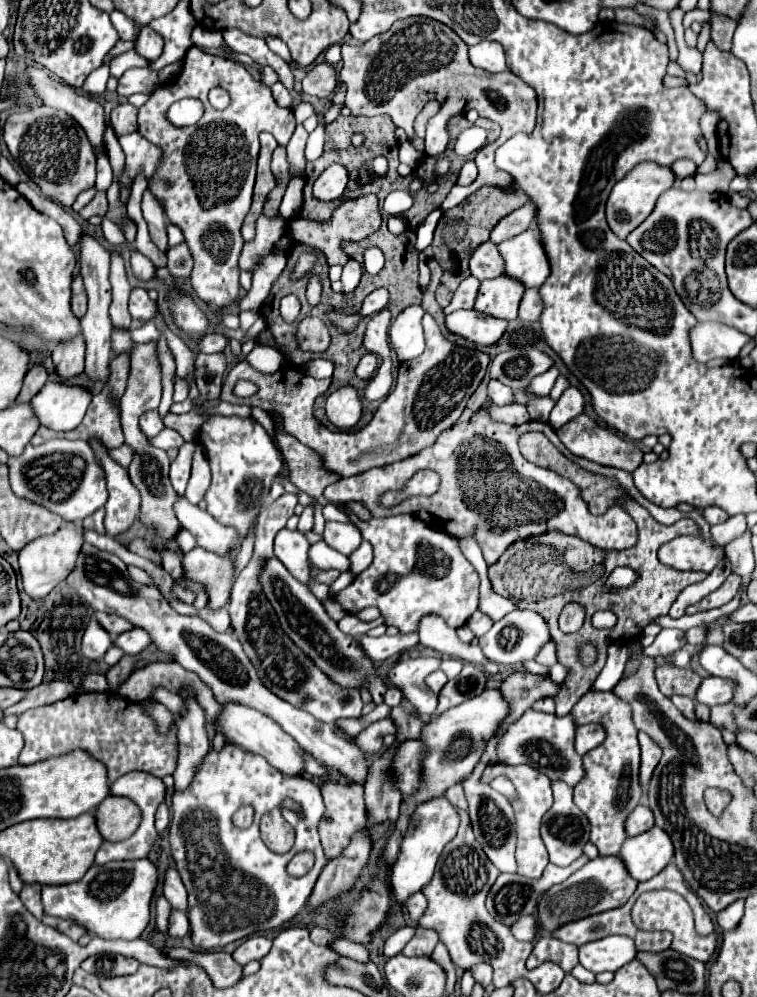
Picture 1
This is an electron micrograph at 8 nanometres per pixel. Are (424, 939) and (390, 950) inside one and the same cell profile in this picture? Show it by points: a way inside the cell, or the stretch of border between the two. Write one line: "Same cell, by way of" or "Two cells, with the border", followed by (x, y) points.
Two cells, with the border (402, 953), (403, 948), (405, 948), (405, 946), (415, 937), (416, 926)

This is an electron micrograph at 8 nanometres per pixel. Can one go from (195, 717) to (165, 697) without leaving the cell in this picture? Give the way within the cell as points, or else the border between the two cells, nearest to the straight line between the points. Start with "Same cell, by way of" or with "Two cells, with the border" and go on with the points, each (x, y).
Two cells, with the border (175, 720), (179, 719), (185, 713), (184, 699), (182, 699), (180, 695)

